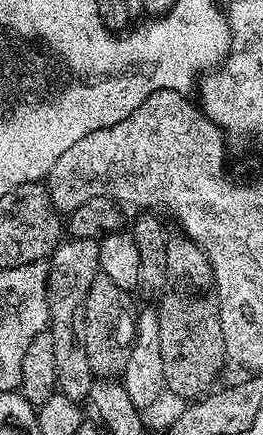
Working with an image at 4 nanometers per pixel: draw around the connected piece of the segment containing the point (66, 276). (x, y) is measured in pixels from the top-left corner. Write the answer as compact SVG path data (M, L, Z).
M67 239L60 242L49 257L46 301L49 303L51 321L49 337L55 357L56 388L67 399L81 403L90 398L95 376L89 365L85 349L77 343L77 320L92 282L99 275L99 246L93 239Z

